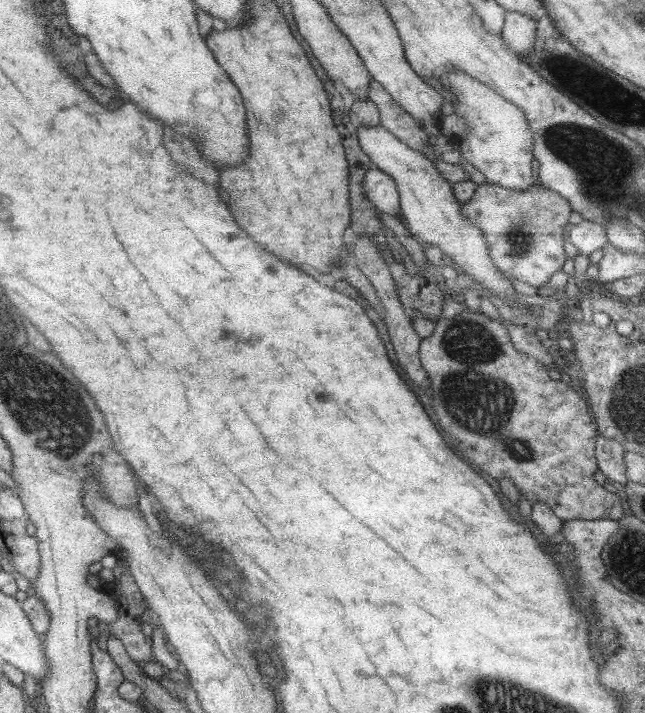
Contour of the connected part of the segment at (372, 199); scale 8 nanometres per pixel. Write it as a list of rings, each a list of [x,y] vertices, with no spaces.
[[[372,166],[365,171],[362,185],[366,199],[377,211],[399,217],[398,192],[393,179]]]

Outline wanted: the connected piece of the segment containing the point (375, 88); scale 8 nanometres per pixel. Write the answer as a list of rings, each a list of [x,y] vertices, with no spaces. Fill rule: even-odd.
[[[373,79],[368,82],[366,98],[378,108],[380,114],[379,125],[393,133],[395,138],[398,138],[409,148],[425,155],[431,162],[436,161],[436,157],[429,150],[423,148],[429,134],[419,127],[415,119],[408,112],[405,112],[389,96],[389,93],[386,93],[385,89]]]

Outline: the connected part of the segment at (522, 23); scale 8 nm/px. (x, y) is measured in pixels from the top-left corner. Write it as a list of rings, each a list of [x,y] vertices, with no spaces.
[[[506,11],[501,38],[515,54],[525,55],[535,40],[536,20],[517,11]]]

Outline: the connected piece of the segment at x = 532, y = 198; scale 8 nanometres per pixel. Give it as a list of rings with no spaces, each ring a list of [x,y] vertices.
[[[491,183],[476,185],[469,200],[460,203],[460,213],[470,220],[484,236],[491,262],[504,274],[543,289],[545,282],[561,270],[565,262],[563,227],[572,208],[569,202],[543,185],[531,185],[523,190],[509,190]]]

